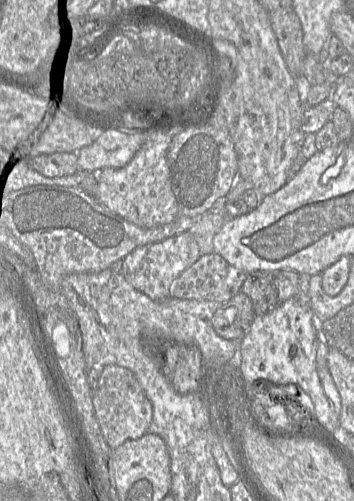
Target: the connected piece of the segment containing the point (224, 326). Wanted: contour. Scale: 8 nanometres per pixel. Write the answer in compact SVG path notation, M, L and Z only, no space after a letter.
M240 291L230 300L221 303L212 318L215 332L227 340L242 340L255 318L250 298Z

